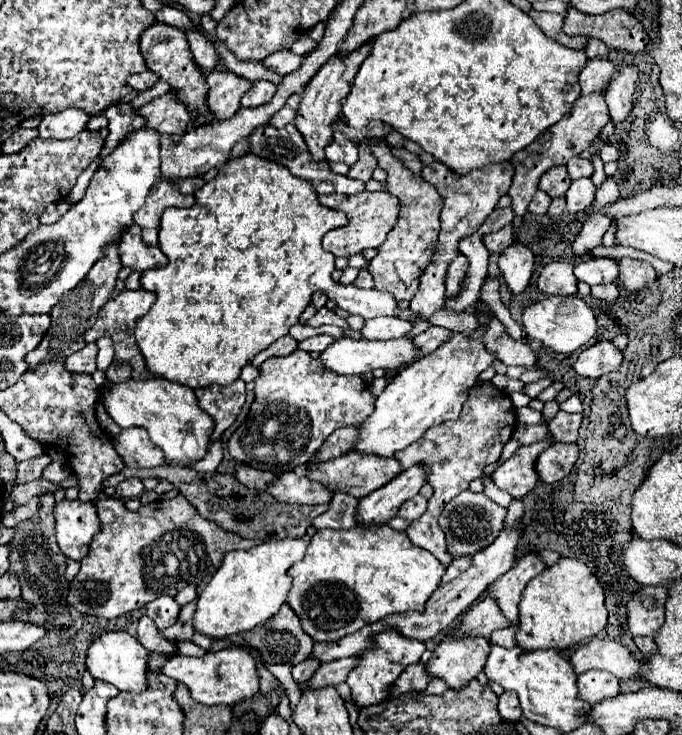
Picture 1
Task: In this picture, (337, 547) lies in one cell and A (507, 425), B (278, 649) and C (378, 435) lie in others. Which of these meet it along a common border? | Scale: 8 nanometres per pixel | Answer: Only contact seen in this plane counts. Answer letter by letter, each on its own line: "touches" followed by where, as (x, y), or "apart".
A: touches (425, 548)
B: touches (300, 622)
C: apart

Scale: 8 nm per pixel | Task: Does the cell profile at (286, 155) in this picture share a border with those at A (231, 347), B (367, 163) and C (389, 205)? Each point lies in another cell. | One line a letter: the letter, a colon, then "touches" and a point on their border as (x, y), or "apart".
A: touches (282, 166)
B: touches (355, 179)
C: touches (349, 194)

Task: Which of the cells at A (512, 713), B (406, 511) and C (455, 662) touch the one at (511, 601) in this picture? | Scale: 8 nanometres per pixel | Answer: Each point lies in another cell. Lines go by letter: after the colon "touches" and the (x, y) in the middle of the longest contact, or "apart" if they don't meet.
A: apart
B: apart
C: apart

